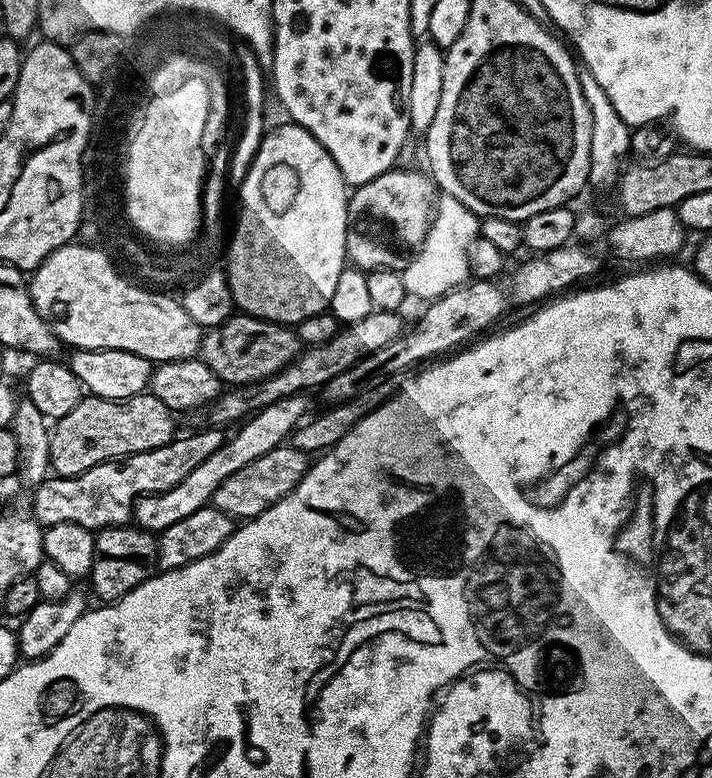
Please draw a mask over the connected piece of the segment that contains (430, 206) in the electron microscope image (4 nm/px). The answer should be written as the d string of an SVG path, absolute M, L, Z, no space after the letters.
M401 166L384 172L378 178L359 185L348 197L348 229L346 230L347 259L351 267L361 268L369 273L374 270L394 270L403 273L412 257L426 242L426 234L432 225L432 217L438 203L438 189L431 175L407 172Z

